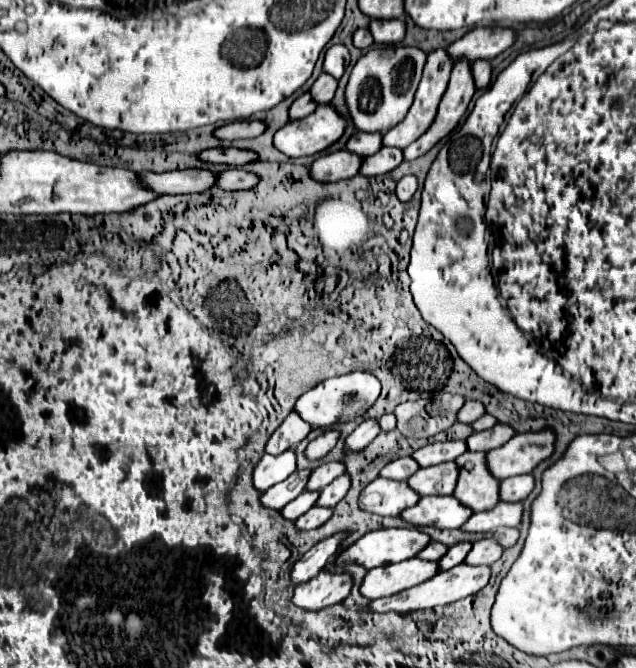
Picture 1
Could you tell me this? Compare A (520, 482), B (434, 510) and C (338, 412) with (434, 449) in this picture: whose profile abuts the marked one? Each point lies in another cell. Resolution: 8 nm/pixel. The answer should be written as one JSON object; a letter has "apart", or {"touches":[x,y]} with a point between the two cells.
{"A":"apart","B":"apart","C":"apart"}

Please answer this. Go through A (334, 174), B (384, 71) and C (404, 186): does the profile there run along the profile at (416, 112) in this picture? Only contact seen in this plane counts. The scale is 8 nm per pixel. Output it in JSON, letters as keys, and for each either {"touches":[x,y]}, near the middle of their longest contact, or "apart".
{"A":"apart","B":{"touches":[413,98]},"C":"apart"}

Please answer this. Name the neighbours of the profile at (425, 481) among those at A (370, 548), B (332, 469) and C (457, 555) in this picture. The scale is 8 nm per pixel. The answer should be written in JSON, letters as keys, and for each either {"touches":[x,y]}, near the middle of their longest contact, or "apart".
{"A":"apart","B":"apart","C":"apart"}

